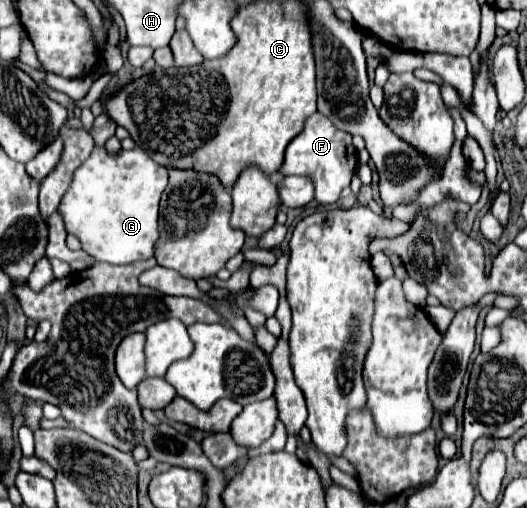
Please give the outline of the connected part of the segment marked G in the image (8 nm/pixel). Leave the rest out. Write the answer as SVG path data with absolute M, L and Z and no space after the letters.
M97 148L73 174L71 188L63 196L59 210L67 232L81 240L89 256L107 264L133 264L137 260L149 260L155 254L155 242L159 238L159 198L165 186L167 168L159 166L145 150L121 150L119 156L109 156L105 148Z

